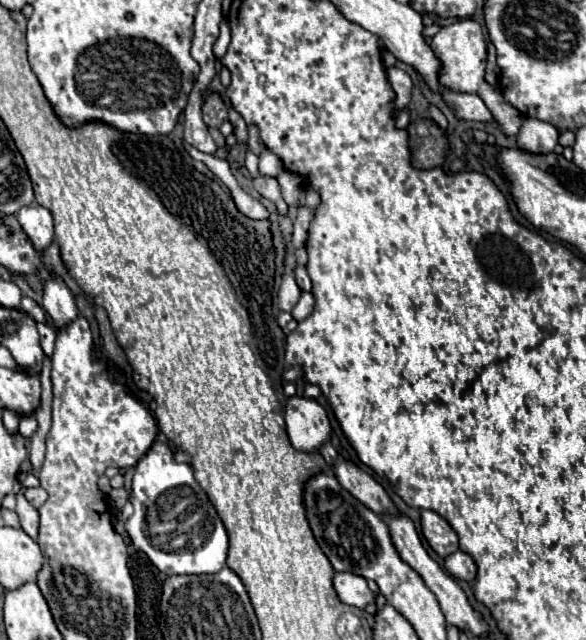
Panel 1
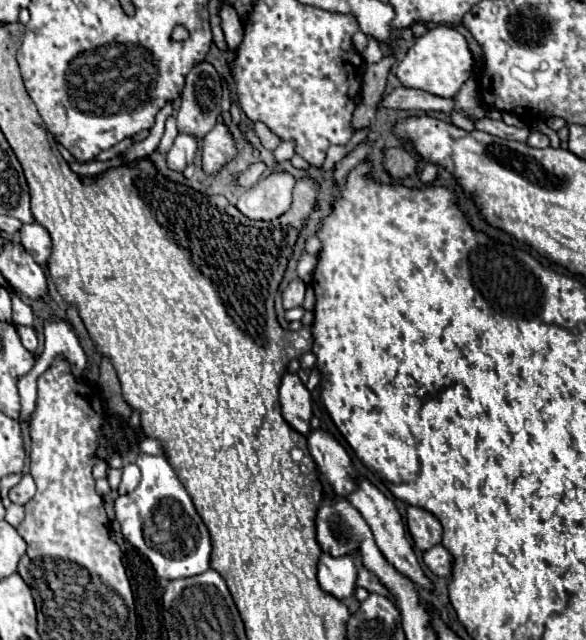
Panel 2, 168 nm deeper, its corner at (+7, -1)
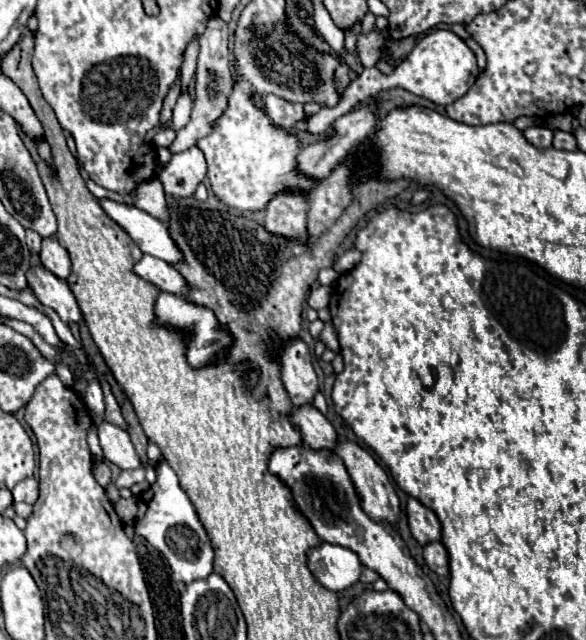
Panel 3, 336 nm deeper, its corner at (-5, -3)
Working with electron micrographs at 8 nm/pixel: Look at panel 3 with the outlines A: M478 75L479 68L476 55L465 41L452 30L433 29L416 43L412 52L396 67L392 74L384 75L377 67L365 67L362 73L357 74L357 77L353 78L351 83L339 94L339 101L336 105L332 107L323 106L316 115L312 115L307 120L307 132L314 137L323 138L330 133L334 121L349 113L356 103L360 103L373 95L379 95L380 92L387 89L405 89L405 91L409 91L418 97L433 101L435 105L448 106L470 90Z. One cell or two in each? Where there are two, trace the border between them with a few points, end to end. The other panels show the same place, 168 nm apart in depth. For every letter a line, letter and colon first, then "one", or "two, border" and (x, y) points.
A: one

